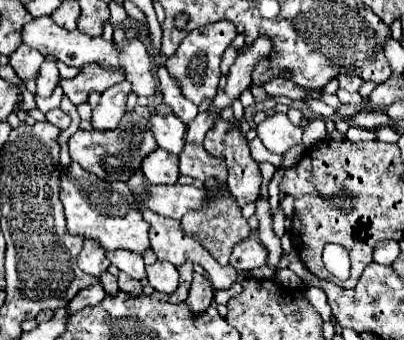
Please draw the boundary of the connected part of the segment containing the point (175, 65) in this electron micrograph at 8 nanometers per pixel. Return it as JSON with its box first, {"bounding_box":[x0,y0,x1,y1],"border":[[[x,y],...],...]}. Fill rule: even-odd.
{"bounding_box":[166,21,236,105],"border":[[[218,21],[218,23],[210,23],[200,27],[198,31],[190,33],[184,37],[184,41],[180,43],[178,51],[168,57],[166,67],[170,71],[170,75],[174,75],[182,87],[182,93],[196,105],[200,105],[204,99],[214,97],[216,95],[216,87],[220,81],[220,61],[222,55],[226,51],[226,47],[234,41],[236,37],[236,27],[230,21]]]}

